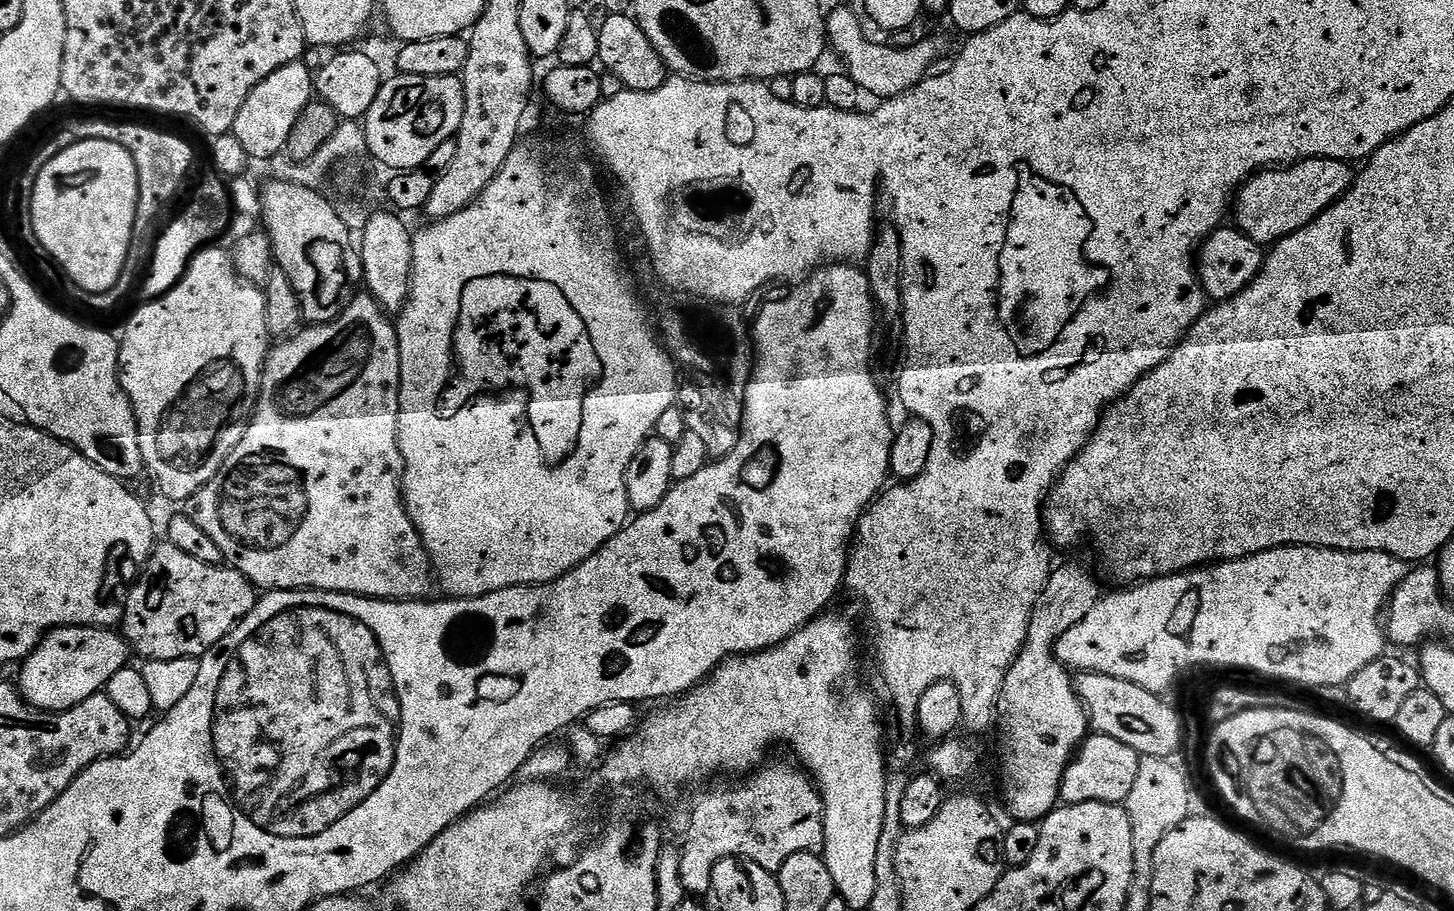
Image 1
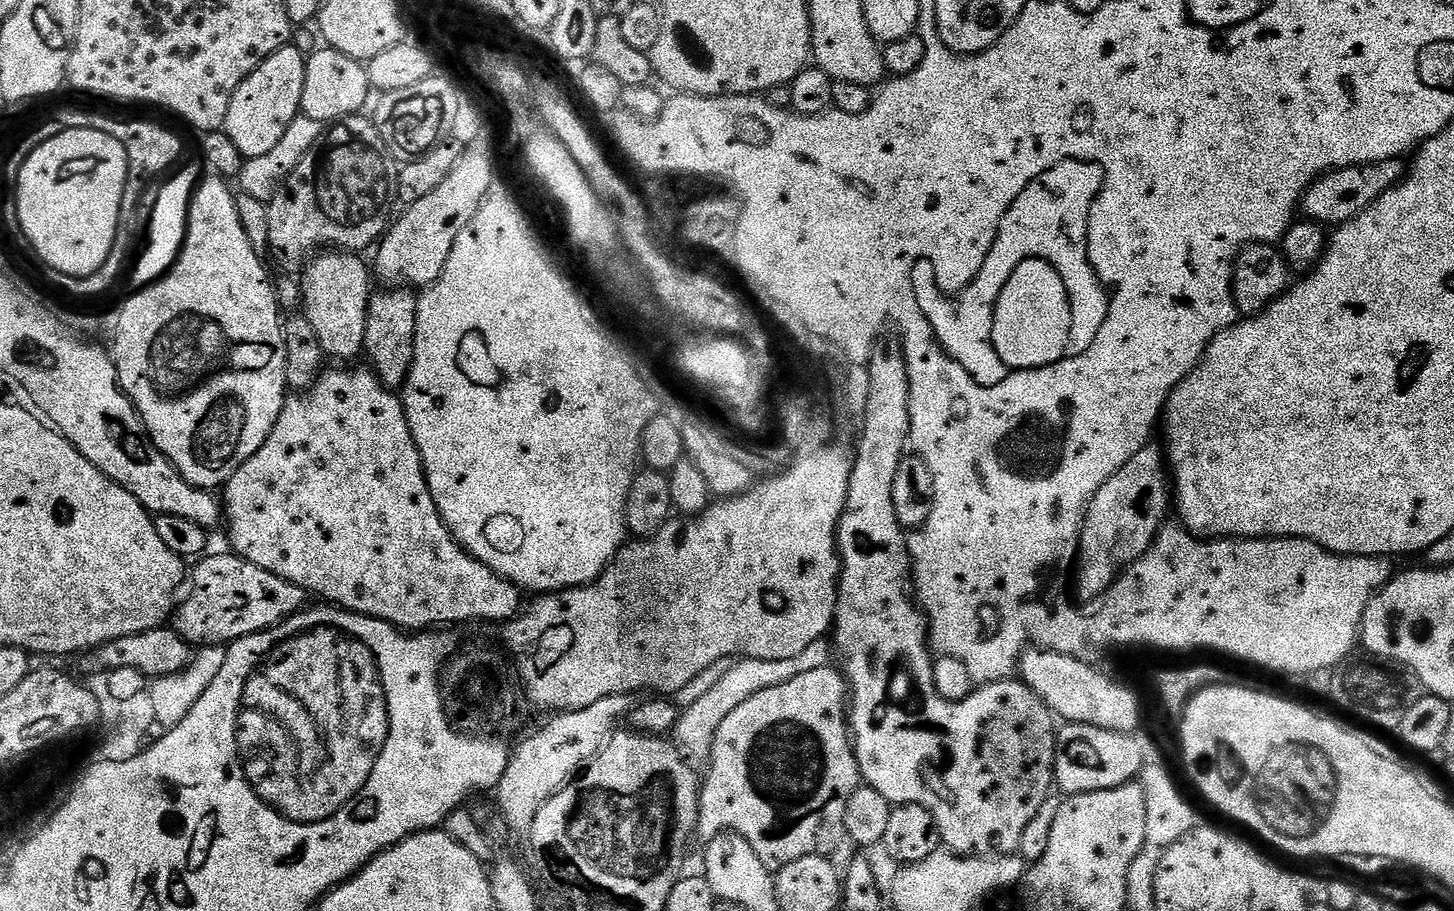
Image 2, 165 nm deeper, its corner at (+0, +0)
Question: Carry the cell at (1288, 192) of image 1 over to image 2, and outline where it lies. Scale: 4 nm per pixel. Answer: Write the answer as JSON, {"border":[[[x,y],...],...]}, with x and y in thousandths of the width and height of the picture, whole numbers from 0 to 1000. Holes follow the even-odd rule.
{"border":[[[965,175],[954,176],[943,182],[932,184],[920,184],[918,189],[911,189],[897,213],[895,233],[900,243],[909,248],[921,248],[931,241],[944,224],[953,209],[963,201],[967,192],[967,180]]]}

